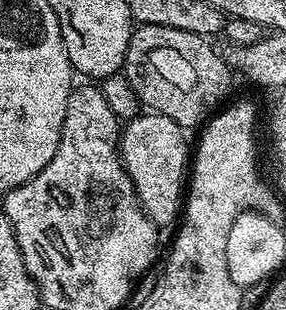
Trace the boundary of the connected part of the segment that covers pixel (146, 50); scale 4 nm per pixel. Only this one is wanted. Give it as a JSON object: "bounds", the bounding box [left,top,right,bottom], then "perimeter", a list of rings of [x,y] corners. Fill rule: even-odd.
{"bounds":[124,23,227,129],"perimeter":[[[151,23],[135,26],[131,30],[124,74],[132,89],[136,89],[139,104],[143,108],[176,121],[184,129],[191,129],[190,127],[198,129],[227,102],[223,94],[227,88],[226,69],[206,47],[206,38],[207,36],[188,33],[184,29],[172,29]]]}

